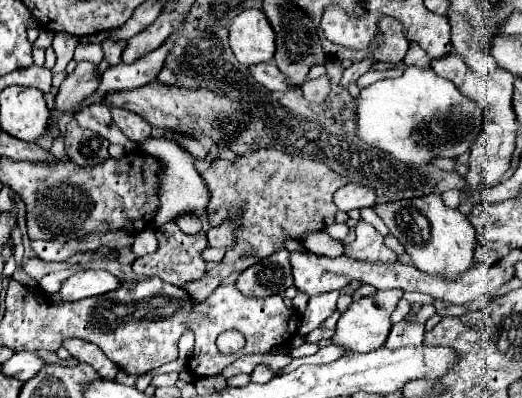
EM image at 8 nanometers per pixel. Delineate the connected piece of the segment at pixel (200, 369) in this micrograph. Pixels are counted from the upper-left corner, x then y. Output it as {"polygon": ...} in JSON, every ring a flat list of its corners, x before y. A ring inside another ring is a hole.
{"polygon":[[221,284,219,288,215,288,215,292,207,300,203,300,193,308,191,316,187,316,187,328,195,334,195,350,189,358,187,368,197,378,221,374,223,368,229,366,233,360,237,360,241,354,269,352,271,348,281,346,283,342,287,344,291,336,297,332,297,324,299,324,297,310,287,308,279,294,269,298,247,298,235,288,235,284],[229,328,235,328,245,336,245,346,231,356,223,356,217,350,215,340,221,332]]}

